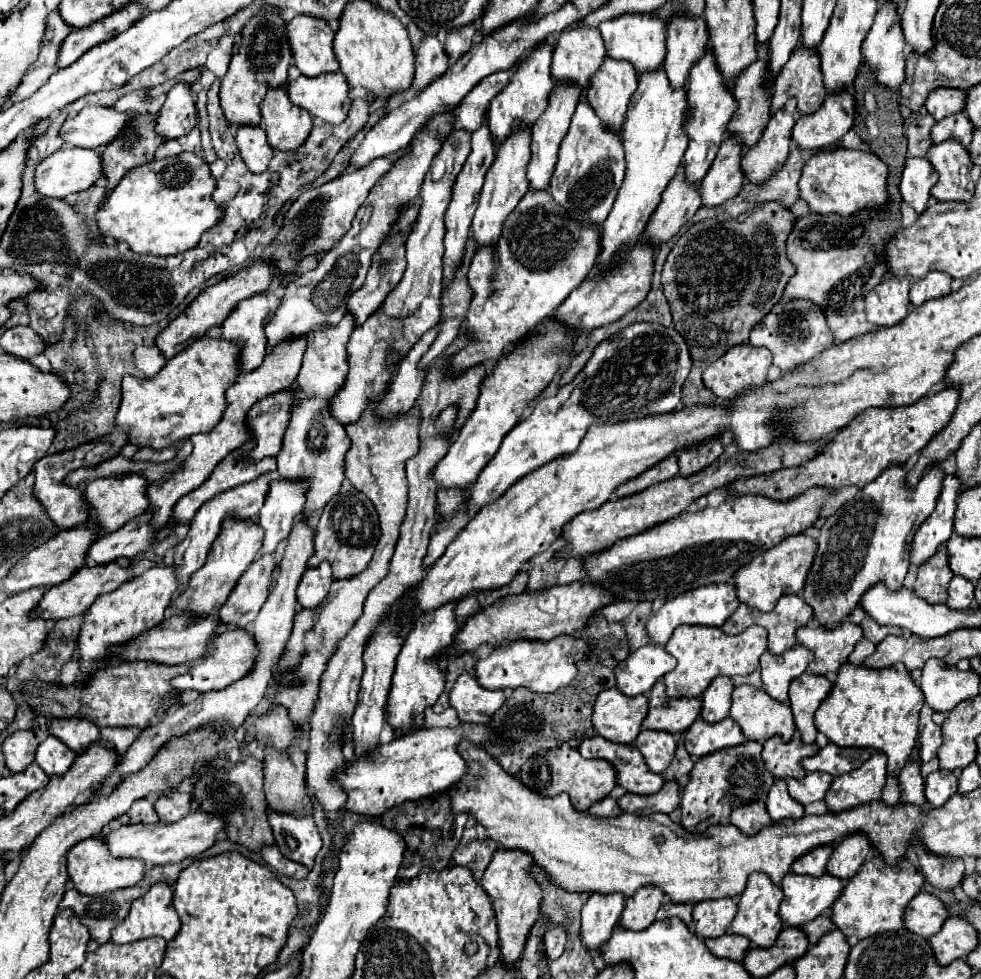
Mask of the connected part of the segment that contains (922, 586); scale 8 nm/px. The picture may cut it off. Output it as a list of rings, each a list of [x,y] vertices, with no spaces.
[[[942,544],[938,552],[918,568],[914,592],[922,598],[926,598],[930,604],[942,604],[948,598],[948,584],[954,578],[954,572],[950,572],[948,566],[948,552]]]

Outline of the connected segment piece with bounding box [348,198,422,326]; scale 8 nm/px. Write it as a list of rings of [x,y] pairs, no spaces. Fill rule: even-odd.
[[[416,198],[416,202],[414,202],[414,204],[412,204],[412,206],[400,216],[398,224],[390,230],[388,240],[386,240],[386,242],[378,248],[378,252],[374,254],[374,260],[372,260],[372,266],[370,266],[370,270],[368,270],[366,282],[362,284],[362,288],[358,288],[358,290],[350,296],[350,300],[348,300],[348,312],[354,316],[356,326],[358,326],[358,324],[364,324],[366,318],[368,318],[374,310],[380,308],[382,300],[384,300],[384,298],[386,298],[386,296],[398,286],[398,280],[402,280],[402,272],[406,270],[404,242],[406,242],[406,236],[408,236],[408,232],[410,232],[410,228],[412,228],[412,222],[414,222],[416,216],[418,216],[420,204],[422,204],[422,200]]]

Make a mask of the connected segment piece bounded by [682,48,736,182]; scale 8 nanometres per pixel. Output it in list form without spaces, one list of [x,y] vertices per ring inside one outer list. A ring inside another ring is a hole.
[[[710,48],[702,56],[702,60],[698,60],[698,64],[694,64],[694,68],[690,70],[688,86],[686,86],[686,102],[688,102],[688,110],[686,110],[682,126],[684,126],[684,134],[688,136],[688,148],[684,152],[682,166],[686,170],[686,182],[700,182],[702,176],[708,172],[724,140],[726,124],[736,110],[734,96],[730,88],[726,90],[726,84],[722,82],[722,76],[714,64],[714,56],[710,56]]]

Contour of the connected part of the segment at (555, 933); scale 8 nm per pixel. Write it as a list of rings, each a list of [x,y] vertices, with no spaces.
[[[554,926],[550,930],[546,930],[544,934],[544,948],[546,948],[546,956],[550,960],[556,960],[562,952],[564,952],[564,944],[566,944],[566,928],[564,926]]]

